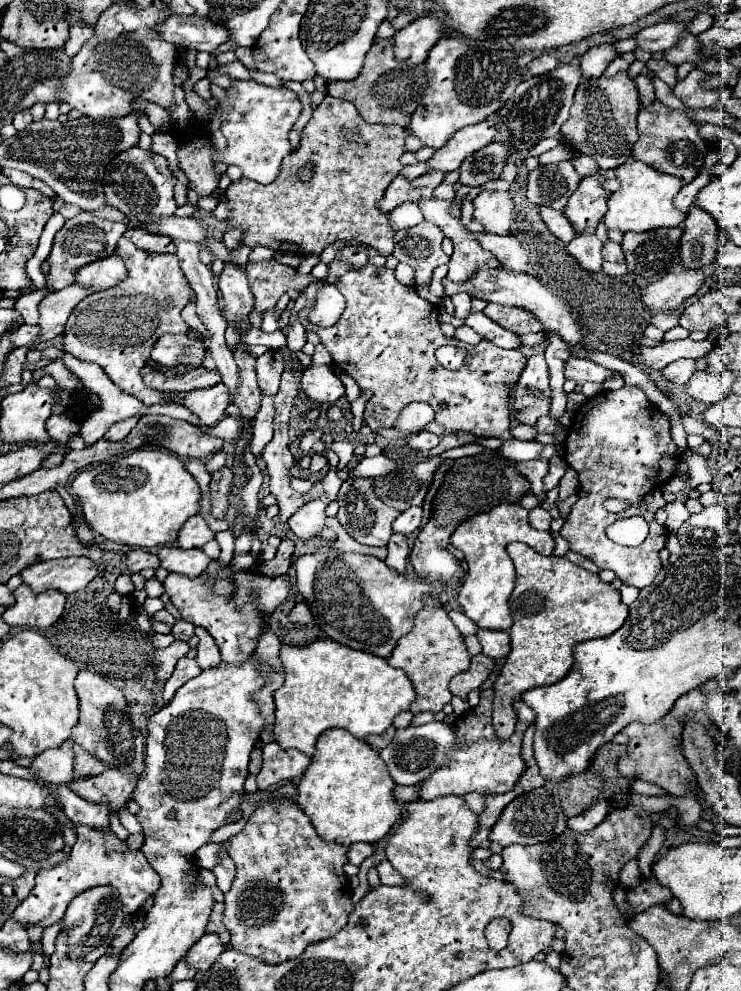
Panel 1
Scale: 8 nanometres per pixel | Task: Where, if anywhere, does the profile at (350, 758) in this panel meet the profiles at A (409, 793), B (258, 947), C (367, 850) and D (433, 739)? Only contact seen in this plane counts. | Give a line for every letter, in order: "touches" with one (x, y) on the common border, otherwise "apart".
A: touches (394, 796)
B: touches (315, 829)
C: touches (361, 842)
D: touches (386, 768)

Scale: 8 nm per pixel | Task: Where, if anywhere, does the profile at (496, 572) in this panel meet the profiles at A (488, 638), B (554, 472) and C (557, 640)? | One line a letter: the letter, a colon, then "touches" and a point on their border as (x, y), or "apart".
A: touches (492, 629)
B: apart
C: touches (515, 572)

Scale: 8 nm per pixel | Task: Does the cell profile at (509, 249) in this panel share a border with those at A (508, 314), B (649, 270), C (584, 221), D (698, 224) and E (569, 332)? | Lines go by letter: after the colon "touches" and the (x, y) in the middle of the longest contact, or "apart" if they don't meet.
A: apart
B: apart
C: apart
D: apart
E: touches (517, 271)

